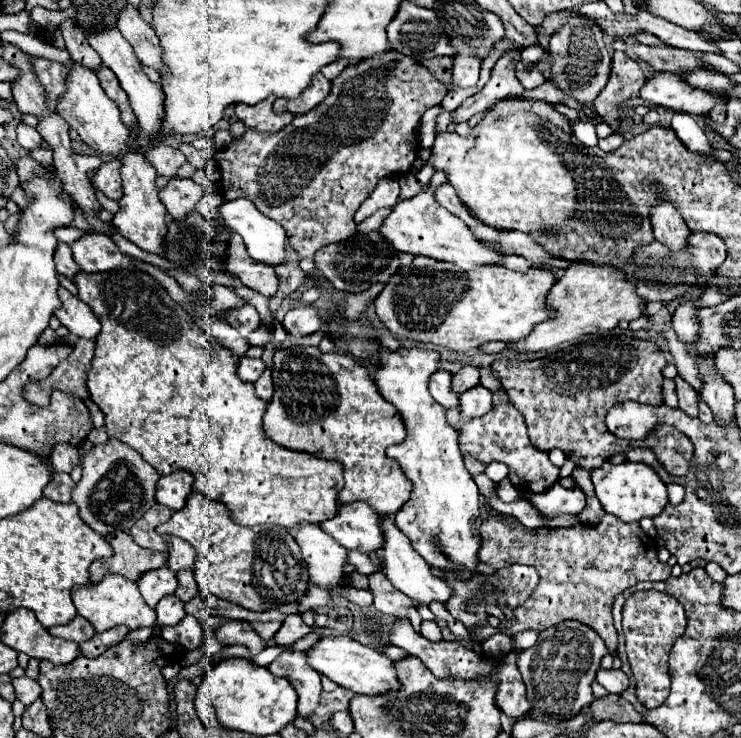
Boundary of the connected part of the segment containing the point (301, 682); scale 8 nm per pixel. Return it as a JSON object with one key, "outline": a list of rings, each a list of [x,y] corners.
{"outline":[[[293,650],[281,652],[269,664],[269,670],[275,676],[283,676],[283,678],[287,678],[293,684],[293,688],[299,694],[297,716],[299,718],[309,718],[315,712],[315,708],[319,706],[321,682],[319,682],[319,672],[313,670],[305,662],[303,652],[293,652]]]}

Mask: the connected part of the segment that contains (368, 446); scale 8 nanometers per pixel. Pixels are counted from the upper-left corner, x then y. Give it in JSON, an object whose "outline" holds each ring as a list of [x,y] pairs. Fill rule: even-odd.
{"outline":[[[295,346],[275,350],[271,376],[275,394],[263,416],[265,434],[290,450],[309,452],[320,458],[341,462],[345,478],[345,486],[339,492],[341,504],[361,500],[373,506],[373,510],[379,514],[395,514],[409,500],[411,482],[405,478],[397,460],[389,458],[385,450],[405,440],[405,426],[401,424],[399,412],[377,394],[371,372],[361,368],[361,364],[347,354],[325,354],[317,346]]]}

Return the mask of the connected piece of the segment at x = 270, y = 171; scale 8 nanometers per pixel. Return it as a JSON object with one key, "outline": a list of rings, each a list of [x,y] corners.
{"outline":[[[387,50],[383,54],[377,54],[377,56],[371,56],[369,60],[361,60],[359,64],[353,64],[353,66],[347,66],[333,82],[331,82],[331,92],[329,96],[317,104],[313,110],[309,110],[307,114],[303,116],[295,116],[291,124],[287,124],[281,132],[253,132],[253,130],[245,130],[243,138],[239,142],[233,142],[229,148],[217,152],[213,156],[213,160],[217,162],[217,168],[221,170],[221,186],[223,186],[223,196],[227,200],[233,200],[233,198],[249,198],[259,212],[263,212],[267,218],[273,218],[275,222],[279,222],[287,234],[289,234],[289,240],[291,240],[291,246],[299,252],[301,258],[311,258],[319,248],[331,244],[331,242],[341,242],[341,240],[347,240],[351,238],[355,232],[357,232],[357,226],[353,222],[353,214],[355,210],[359,208],[359,204],[373,192],[373,188],[377,186],[379,180],[383,178],[389,178],[389,176],[401,176],[405,172],[411,170],[413,162],[415,162],[415,156],[417,156],[417,124],[419,124],[419,118],[423,116],[423,112],[435,104],[441,104],[441,100],[445,98],[447,94],[447,86],[441,84],[439,80],[433,78],[433,74],[423,66],[419,64],[415,58],[411,56],[405,56],[397,50]]]}

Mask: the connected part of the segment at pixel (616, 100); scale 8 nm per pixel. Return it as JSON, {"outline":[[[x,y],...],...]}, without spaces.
{"outline":[[[613,52],[609,82],[593,102],[597,118],[609,124],[615,132],[629,132],[633,128],[633,118],[623,112],[623,102],[637,98],[645,82],[645,70],[637,60],[625,52]]]}

